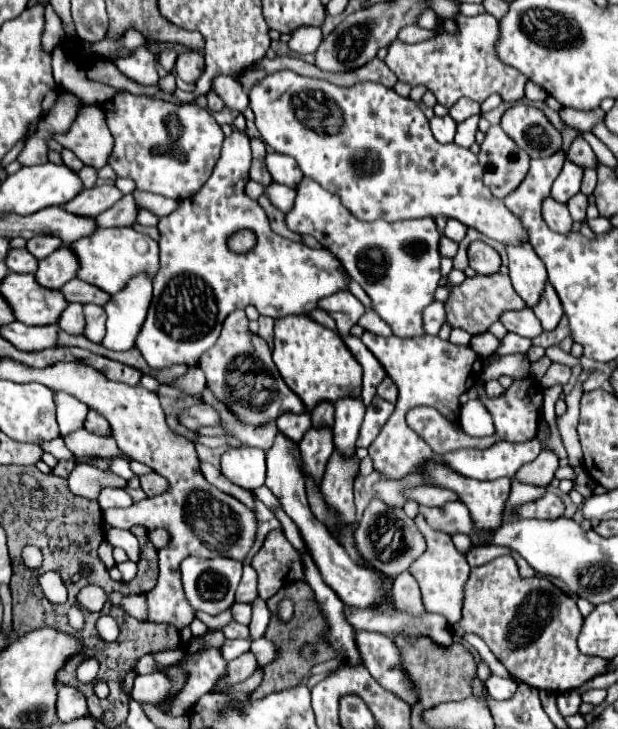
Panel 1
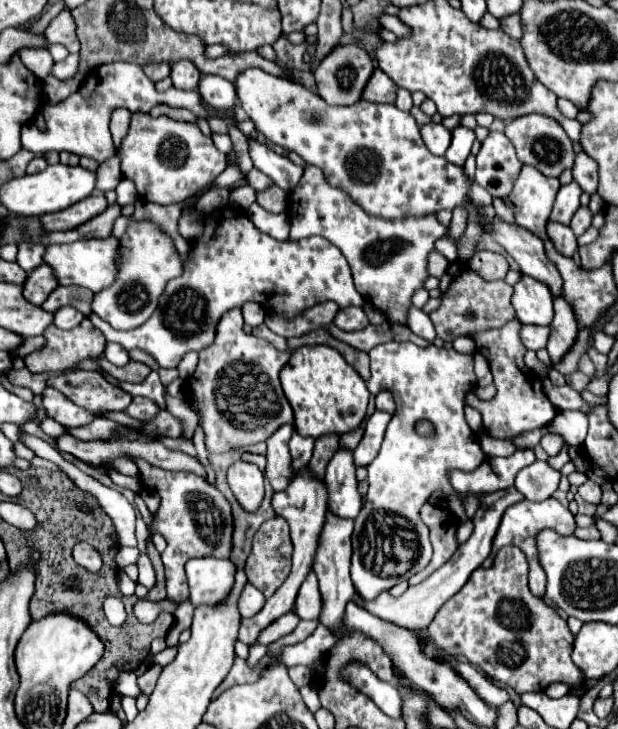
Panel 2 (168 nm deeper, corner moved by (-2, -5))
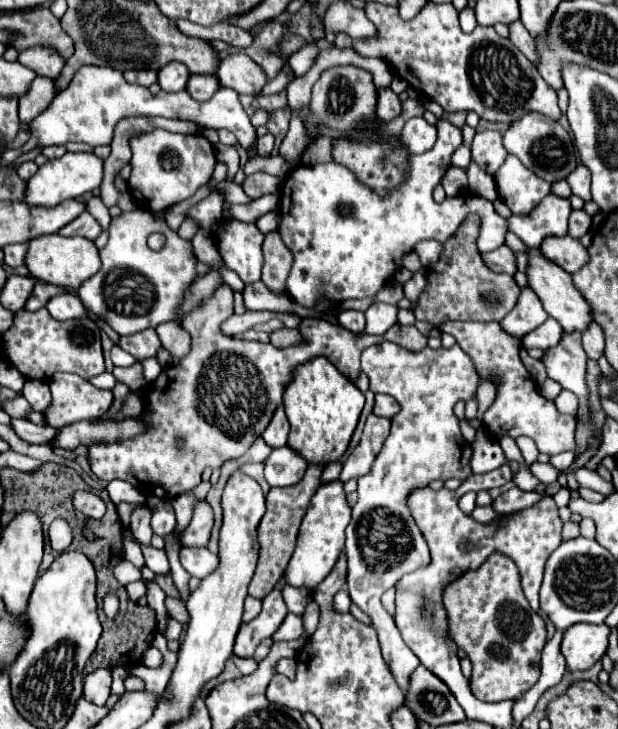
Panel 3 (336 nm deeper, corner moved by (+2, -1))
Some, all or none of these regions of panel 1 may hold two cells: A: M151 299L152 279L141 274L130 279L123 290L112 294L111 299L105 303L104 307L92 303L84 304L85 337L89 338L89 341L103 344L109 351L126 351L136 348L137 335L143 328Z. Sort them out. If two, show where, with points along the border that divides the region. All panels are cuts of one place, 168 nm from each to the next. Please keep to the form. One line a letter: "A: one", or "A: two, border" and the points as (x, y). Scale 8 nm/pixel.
A: two, border (104, 307), (105, 333), (99, 342)

